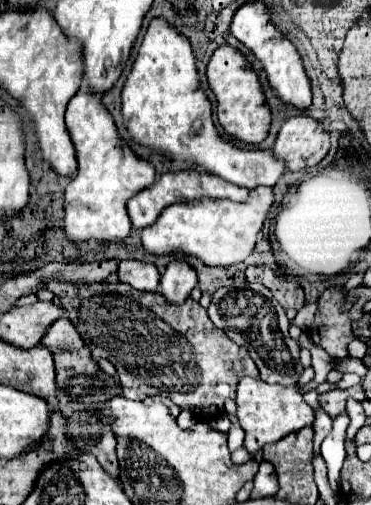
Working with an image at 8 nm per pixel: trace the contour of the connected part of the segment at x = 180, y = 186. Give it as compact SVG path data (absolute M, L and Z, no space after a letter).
M195 169L191 171L167 171L159 177L159 181L155 181L151 187L145 187L143 191L139 191L137 195L133 195L127 203L127 211L131 217L133 227L143 229L155 223L155 219L159 217L159 213L179 201L187 201L187 199L205 199L205 197L213 197L213 199L231 199L231 201L245 201L247 199L247 189L239 187L239 185L229 185L227 181L221 181L221 177L209 177L209 173L197 173Z

